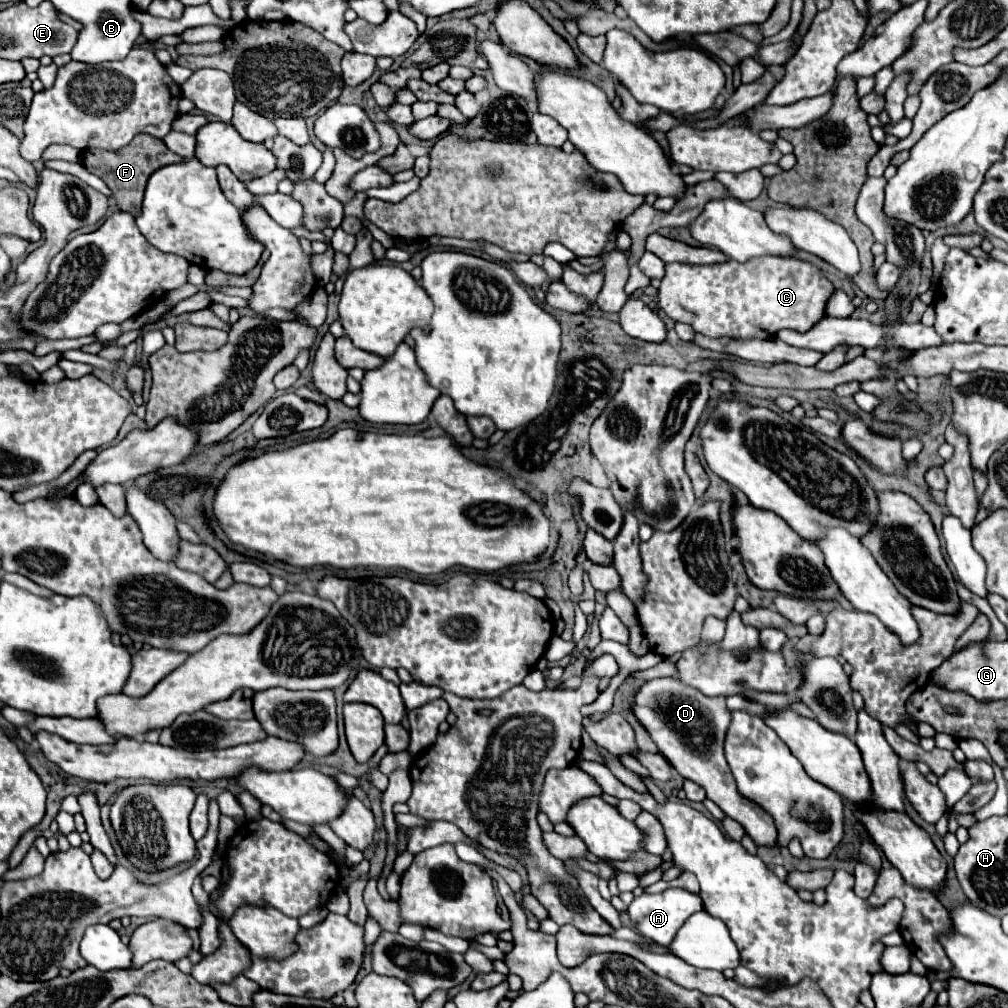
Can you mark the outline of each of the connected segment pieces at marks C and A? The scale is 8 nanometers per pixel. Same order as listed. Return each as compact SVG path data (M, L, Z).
M763 256L759 260L749 260L747 264L739 264L735 260L729 260L725 264L713 264L713 266L687 266L687 264L665 264L665 276L661 278L661 286L659 286L659 308L663 308L663 312L677 320L677 322L685 322L689 326L693 326L695 332L701 332L709 338L721 338L721 336L727 336L727 338L773 338L777 330L781 328L791 328L791 330L799 330L799 332L805 332L809 330L817 320L821 320L821 316L825 314L825 302L827 298L831 296L833 292L833 284L823 276L823 272L819 268L815 268L813 264L809 262L803 262L799 258L779 258L779 256Z
M669 888L661 894L641 894L637 896L629 908L627 908L627 914L629 914L629 920L633 924L633 928L645 936L647 940L655 942L655 944L661 944L661 946L669 946L677 934L677 930L685 924L685 920L693 914L693 912L699 912L703 908L699 896L687 892L687 890L681 890L681 888Z

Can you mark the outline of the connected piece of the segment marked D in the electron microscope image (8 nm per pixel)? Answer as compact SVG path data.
M657 678L645 682L631 704L635 716L649 730L659 752L677 768L683 778L693 780L695 784L705 788L707 798L713 800L729 818L737 820L755 840L755 844L769 848L777 846L779 834L771 814L737 792L735 778L731 776L731 770L723 756L723 736L731 722L731 712L723 708L723 698L703 696L701 692L695 692L695 688L679 684L679 680L675 678Z

